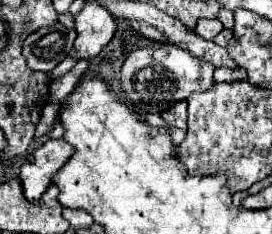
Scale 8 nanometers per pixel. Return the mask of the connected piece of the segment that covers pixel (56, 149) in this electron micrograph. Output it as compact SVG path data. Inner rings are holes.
M47 140L41 148L37 148L33 154L27 156L25 164L21 166L21 184L25 198L29 202L37 202L41 194L49 188L53 176L65 162L73 156L73 148L69 142L61 140Z

